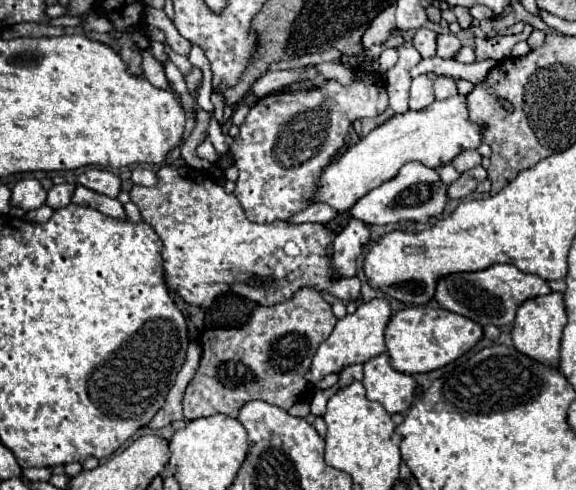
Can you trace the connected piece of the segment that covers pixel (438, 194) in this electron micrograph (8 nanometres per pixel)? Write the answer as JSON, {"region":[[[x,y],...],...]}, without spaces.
{"region":[[[407,162],[399,174],[381,186],[369,190],[349,212],[367,224],[395,224],[401,220],[413,220],[427,224],[439,216],[447,206],[447,184],[441,182],[437,170],[427,168],[421,162]]]}

